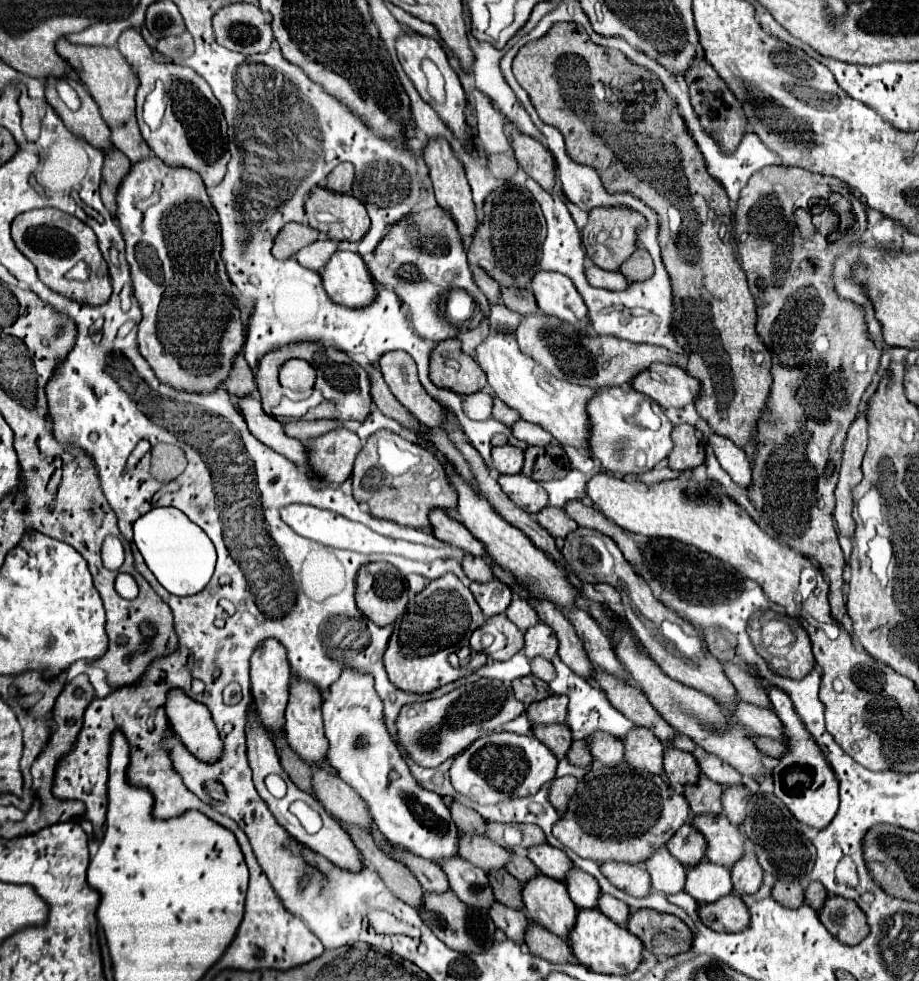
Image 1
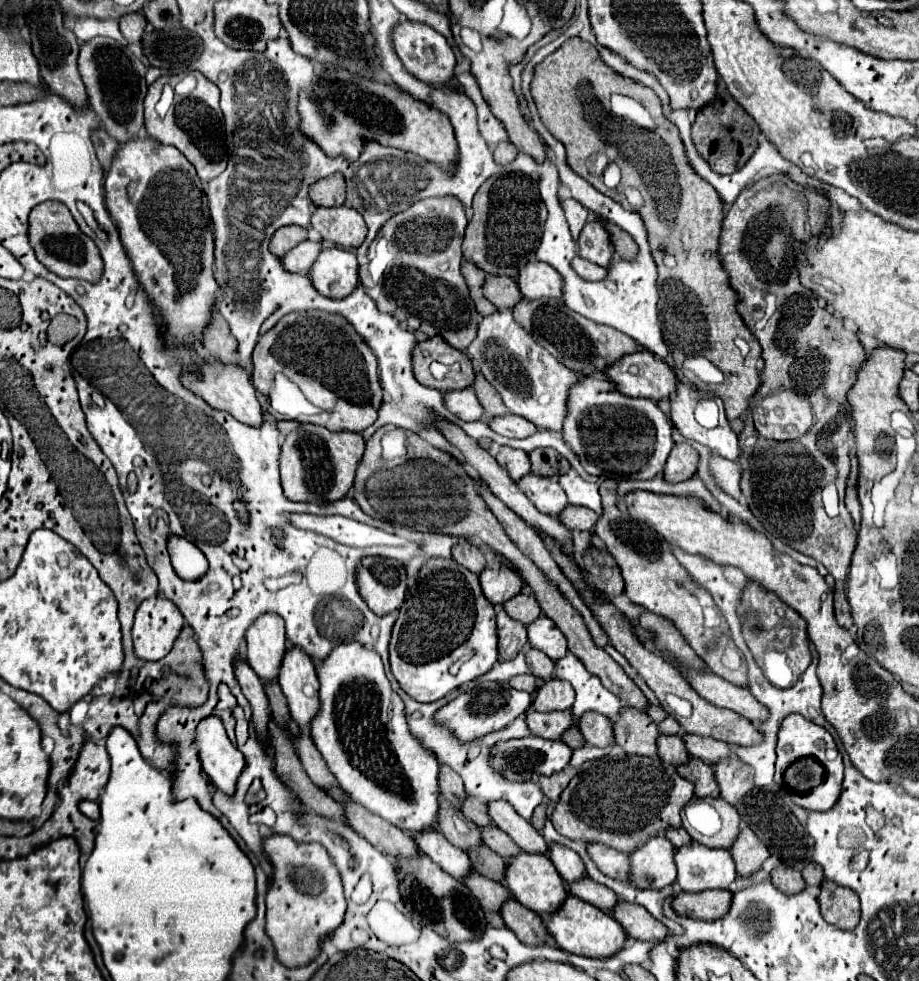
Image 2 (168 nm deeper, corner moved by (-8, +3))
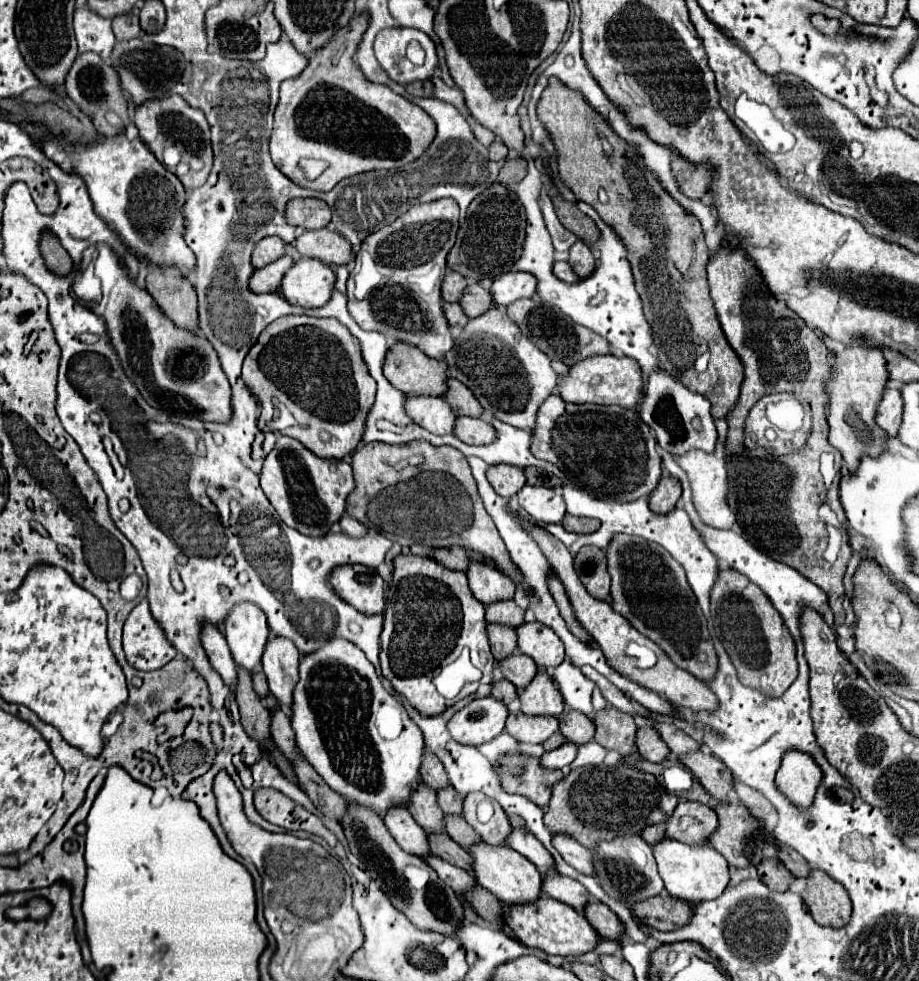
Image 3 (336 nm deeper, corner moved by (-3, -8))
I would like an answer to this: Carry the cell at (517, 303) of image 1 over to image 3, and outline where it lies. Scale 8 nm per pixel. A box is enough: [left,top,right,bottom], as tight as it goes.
[461,283,495,319]

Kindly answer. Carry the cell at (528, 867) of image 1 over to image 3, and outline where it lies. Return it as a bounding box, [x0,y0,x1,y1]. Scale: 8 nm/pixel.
[445,815,483,849]

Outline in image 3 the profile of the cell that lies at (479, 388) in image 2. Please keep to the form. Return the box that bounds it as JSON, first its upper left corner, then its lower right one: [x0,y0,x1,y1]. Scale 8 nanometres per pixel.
[445,379,483,417]

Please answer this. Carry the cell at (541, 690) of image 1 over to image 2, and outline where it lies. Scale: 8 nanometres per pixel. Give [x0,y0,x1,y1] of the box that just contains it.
[508,674,536,694]

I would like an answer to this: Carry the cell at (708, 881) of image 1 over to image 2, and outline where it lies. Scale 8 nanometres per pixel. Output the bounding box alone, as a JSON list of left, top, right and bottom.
[674,842,736,892]

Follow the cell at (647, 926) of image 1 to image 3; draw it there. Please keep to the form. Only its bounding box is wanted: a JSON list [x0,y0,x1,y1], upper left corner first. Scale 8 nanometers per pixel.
[585,901,625,941]

